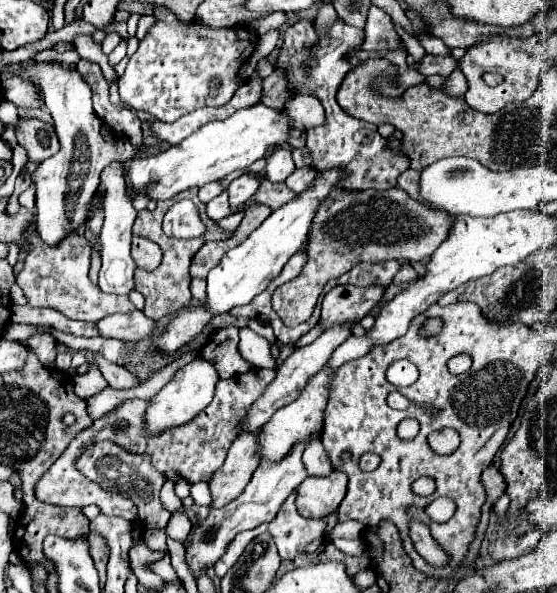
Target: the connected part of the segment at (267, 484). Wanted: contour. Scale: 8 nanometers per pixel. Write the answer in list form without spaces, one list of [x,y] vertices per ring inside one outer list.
[[[307,441],[293,445],[291,451],[279,461],[263,459],[261,465],[257,467],[257,471],[253,473],[249,485],[243,489],[243,493],[237,499],[233,499],[231,503],[227,503],[221,509],[211,509],[207,519],[199,521],[199,525],[193,527],[191,543],[187,545],[187,563],[189,563],[189,567],[191,567],[195,577],[199,575],[199,569],[211,567],[225,553],[225,547],[229,545],[229,541],[237,533],[247,531],[247,529],[255,529],[261,523],[269,523],[277,515],[277,511],[281,509],[285,499],[307,477],[307,469],[305,469],[305,465],[301,461],[301,455],[303,455],[307,445],[309,445]]]

